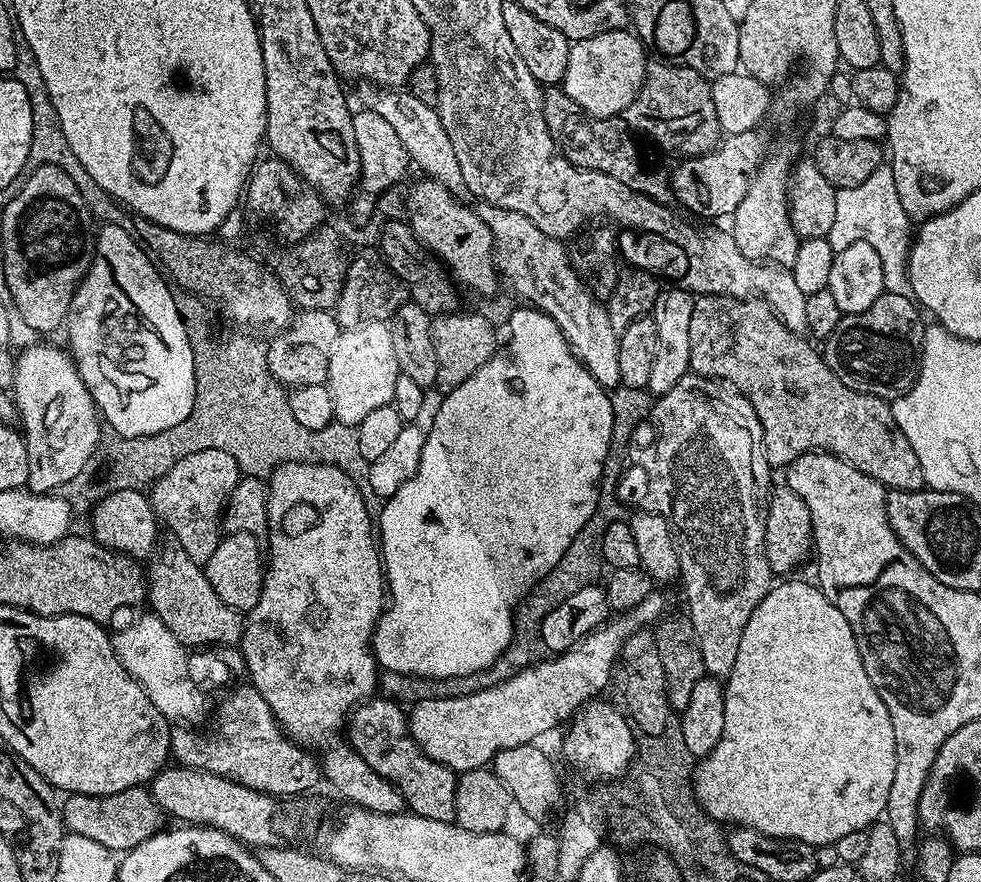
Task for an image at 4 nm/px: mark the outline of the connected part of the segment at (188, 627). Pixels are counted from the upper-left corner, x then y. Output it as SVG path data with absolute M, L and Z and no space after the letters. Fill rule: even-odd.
M171 543L160 548L154 556L156 561L146 568L146 600L149 605L152 603L151 611L162 618L170 634L186 646L239 645L244 634L241 613L226 606L226 602L214 594L214 586L210 586L203 567L195 564L179 543Z

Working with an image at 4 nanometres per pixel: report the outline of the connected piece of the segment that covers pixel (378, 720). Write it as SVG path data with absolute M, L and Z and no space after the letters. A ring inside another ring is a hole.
M373 698L353 708L346 721L346 739L370 770L382 774L399 790L411 815L447 824L455 821L457 773L442 766L442 762L434 762L416 745L408 729L408 712L399 703L389 698Z

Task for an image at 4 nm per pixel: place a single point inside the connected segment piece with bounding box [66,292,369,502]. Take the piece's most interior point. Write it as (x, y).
(238, 407)

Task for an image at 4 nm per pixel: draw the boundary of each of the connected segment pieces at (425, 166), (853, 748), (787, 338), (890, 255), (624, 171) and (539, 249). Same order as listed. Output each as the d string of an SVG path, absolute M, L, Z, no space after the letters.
M371 82L357 83L356 96L360 99L361 109L382 114L390 126L394 126L394 134L406 146L408 159L424 171L423 175L430 180L437 180L446 186L453 194L465 191L462 178L462 166L458 166L458 157L454 154L454 146L446 134L446 126L442 126L442 118L435 107L420 102L409 90L393 90Z
M796 578L785 579L768 589L762 602L758 602L754 614L750 614L750 622L746 622L742 630L738 659L734 661L734 670L730 670L724 684L724 700L728 704L727 729L724 731L726 739L721 748L714 746L714 750L695 765L694 791L696 803L710 819L717 822L725 820L728 826L753 828L767 836L781 836L784 840L797 840L813 846L835 845L846 834L871 828L885 815L890 798L890 785L894 782L894 722L890 722L890 710L886 710L886 702L882 702L878 690L874 690L862 666L862 654L858 654L854 630L850 630L850 622L842 618L842 610L830 603L815 583L807 584L804 580L792 579Z
M696 296L695 301L694 314L690 314L690 369L698 376L730 382L747 396L758 414L758 422L762 422L766 458L773 469L787 469L803 452L819 450L850 462L850 466L862 470L862 474L870 474L885 489L918 492L925 487L918 454L914 454L914 446L906 442L906 434L894 422L891 403L874 394L850 390L830 370L823 355L803 340L801 333L791 332L784 325L767 299Z
M881 166L862 182L862 186L850 186L837 191L838 207L834 214L834 226L830 226L827 240L834 251L846 250L854 242L870 242L874 250L878 250L878 258L882 261L883 284L885 291L909 296L912 287L908 280L908 250L912 241L912 222L902 210L902 202L898 198L898 186L894 186L894 174L891 167Z
M560 86L549 87L543 95L546 126L558 151L571 164L586 170L610 174L610 178L618 178L622 186L630 186L630 190L638 190L638 194L646 194L651 200L668 202L673 199L669 173L648 172L647 166L640 161L639 150L636 149L637 137L623 118L592 116L589 112L584 112L582 106L578 106L578 102L574 102L574 98L564 93L563 87Z
M484 206L479 209L480 217L490 226L492 241L496 247L496 267L499 275L508 279L508 284L521 296L521 301L527 302L531 307L539 308L554 322L558 322L558 330L566 338L566 342L572 347L572 353L580 359L580 362L590 370L594 382L598 382L604 389L611 390L621 385L620 371L618 370L618 346L620 337L610 326L610 314L607 307L584 284L584 280L572 265L572 257L567 247L563 248L561 241L554 236L546 235L530 218L518 214L514 210L505 208L493 208Z

